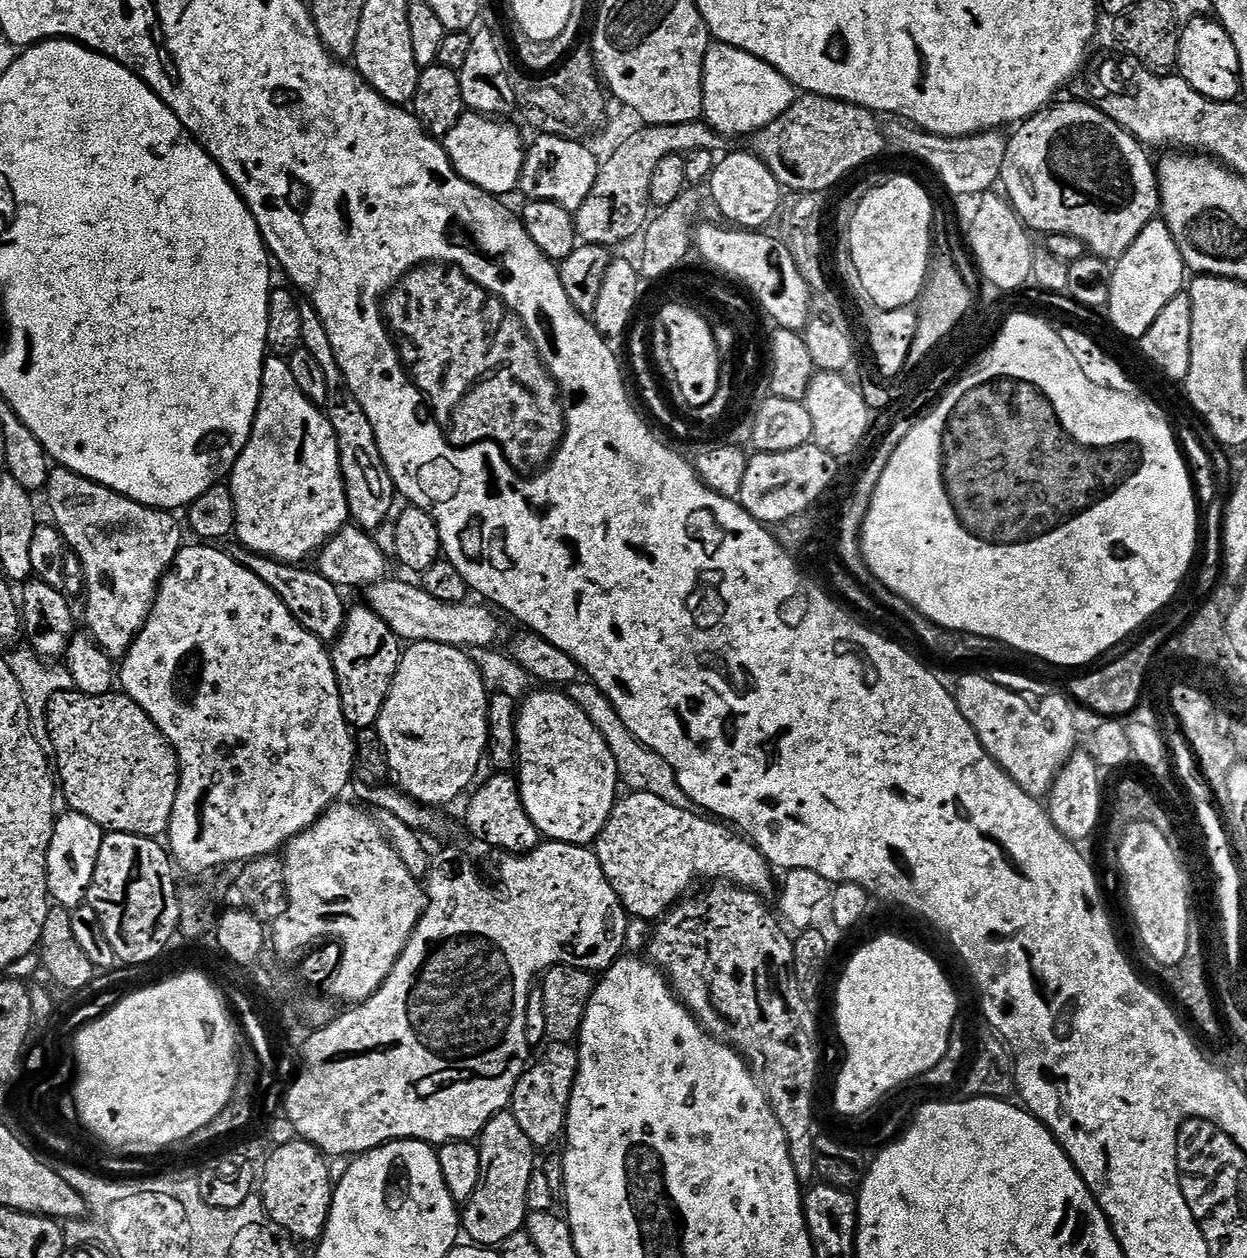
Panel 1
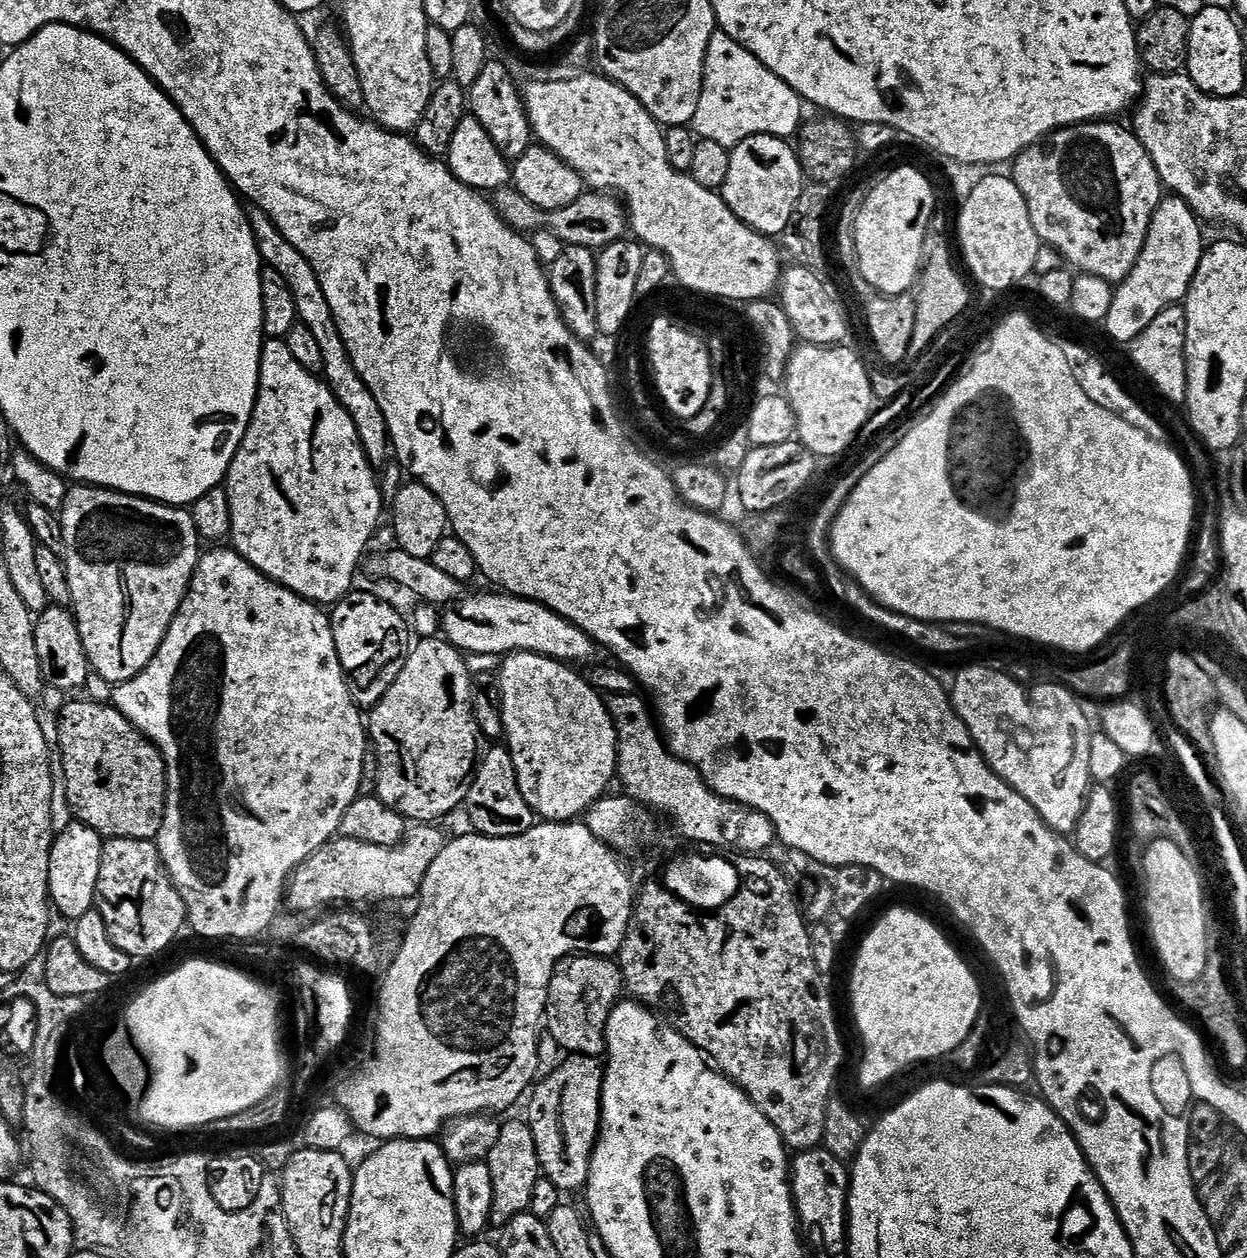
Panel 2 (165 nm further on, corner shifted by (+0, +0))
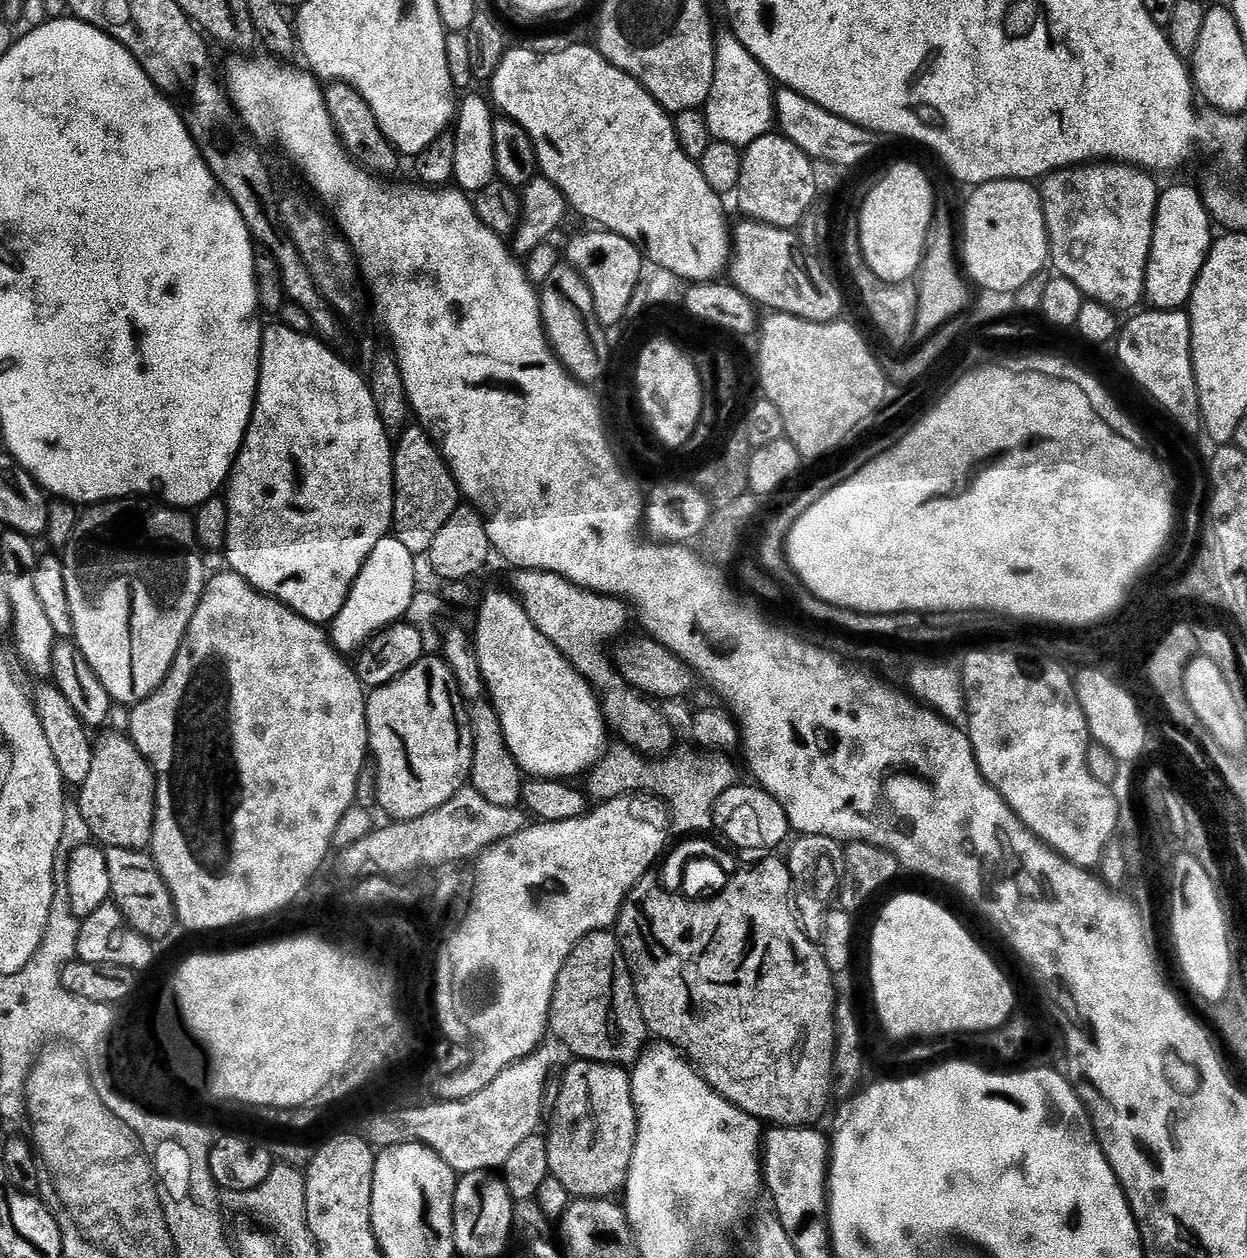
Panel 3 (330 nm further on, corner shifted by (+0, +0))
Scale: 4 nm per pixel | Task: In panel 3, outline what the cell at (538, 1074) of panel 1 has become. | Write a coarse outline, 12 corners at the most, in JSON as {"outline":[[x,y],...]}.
{"outline":[[579,1058],[546,1131],[573,1198],[612,1198],[636,1141],[632,1077]]}

